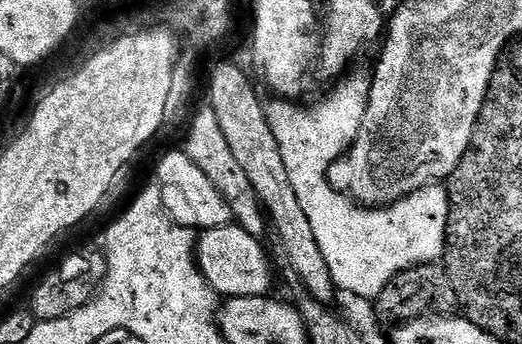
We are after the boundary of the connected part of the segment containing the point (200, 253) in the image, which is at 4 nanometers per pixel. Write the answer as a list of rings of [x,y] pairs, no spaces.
[[[235,224],[205,230],[199,235],[195,248],[200,275],[225,299],[267,295],[272,286],[272,262],[264,251],[264,244]]]

